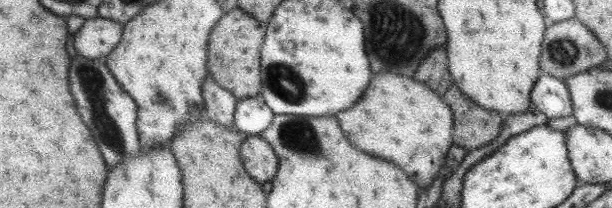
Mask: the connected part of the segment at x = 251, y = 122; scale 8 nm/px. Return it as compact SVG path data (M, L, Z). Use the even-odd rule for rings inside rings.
M259 96L237 99L232 123L240 133L258 135L268 128L273 112L268 108Z

